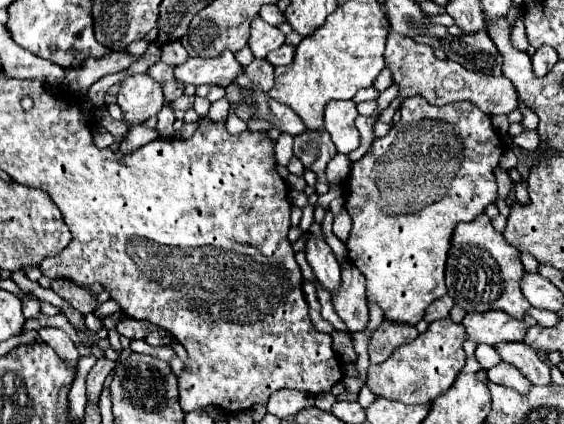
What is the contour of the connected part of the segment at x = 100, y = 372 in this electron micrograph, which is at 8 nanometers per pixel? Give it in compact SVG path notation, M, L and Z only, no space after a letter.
M100 357L96 361L96 365L92 367L92 371L88 373L88 379L86 379L86 387L88 387L88 401L98 401L100 397L100 391L102 391L102 385L104 385L104 379L108 377L108 373L116 367L114 361L106 359L106 357Z

